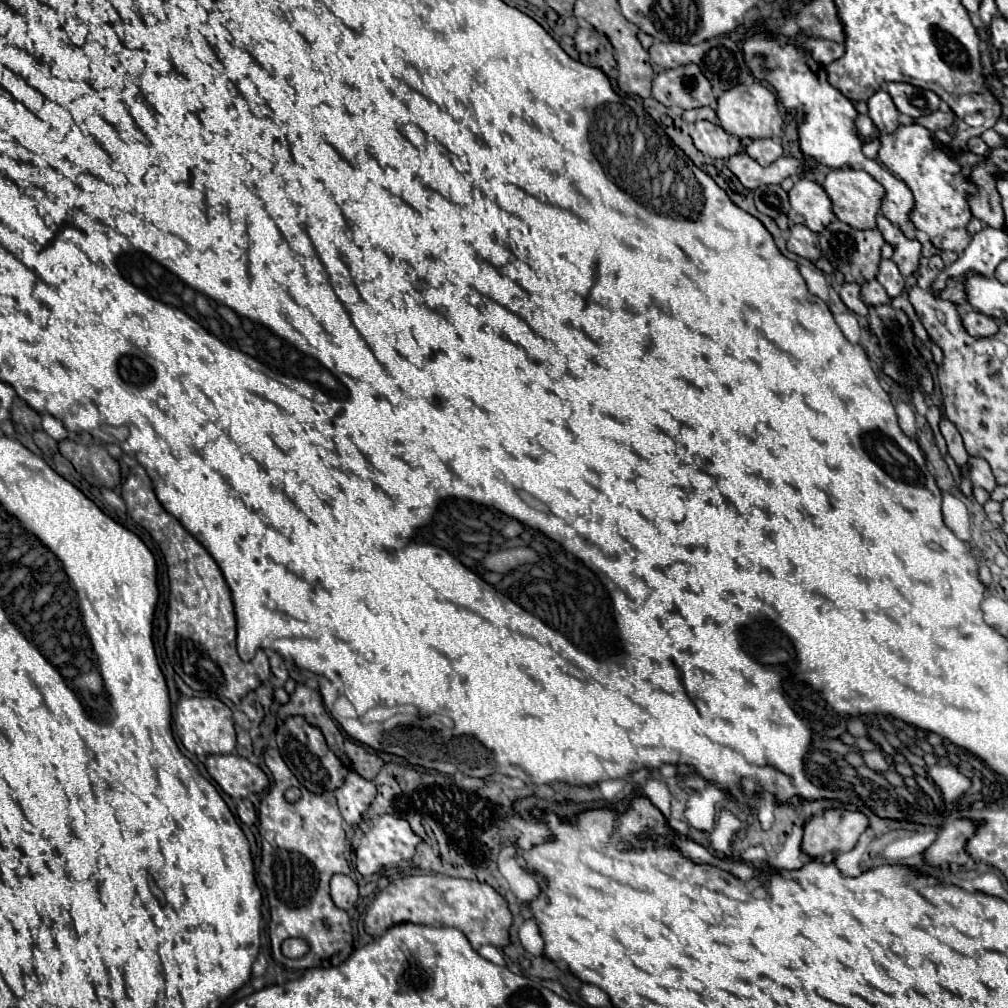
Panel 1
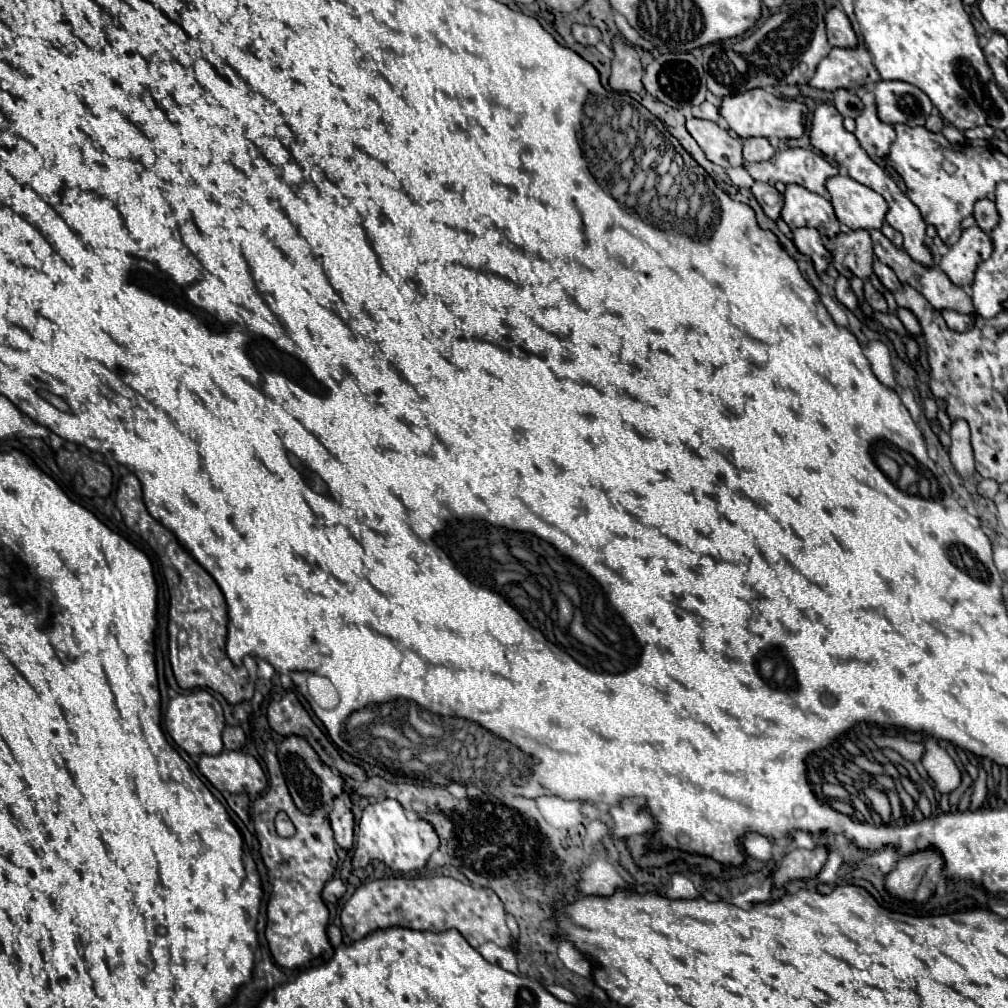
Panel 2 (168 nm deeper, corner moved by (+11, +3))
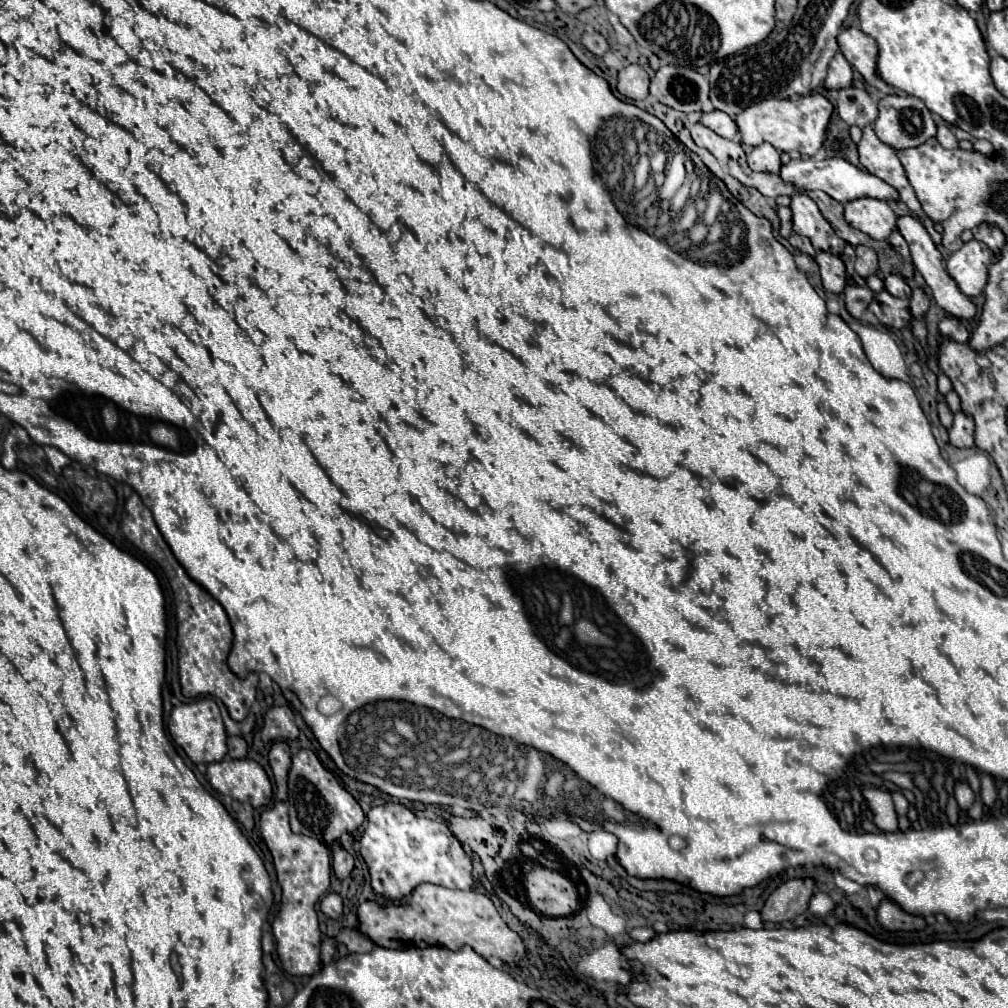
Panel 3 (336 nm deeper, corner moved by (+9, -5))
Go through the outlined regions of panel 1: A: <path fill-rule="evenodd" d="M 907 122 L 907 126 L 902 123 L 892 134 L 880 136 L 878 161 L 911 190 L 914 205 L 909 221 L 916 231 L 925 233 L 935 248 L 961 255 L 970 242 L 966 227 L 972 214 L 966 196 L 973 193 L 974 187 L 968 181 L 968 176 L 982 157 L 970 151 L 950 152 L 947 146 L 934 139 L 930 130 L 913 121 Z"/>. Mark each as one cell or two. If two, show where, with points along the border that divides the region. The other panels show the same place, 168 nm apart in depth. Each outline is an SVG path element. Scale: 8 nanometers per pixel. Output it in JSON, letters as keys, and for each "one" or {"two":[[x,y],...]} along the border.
{"A":"one"}

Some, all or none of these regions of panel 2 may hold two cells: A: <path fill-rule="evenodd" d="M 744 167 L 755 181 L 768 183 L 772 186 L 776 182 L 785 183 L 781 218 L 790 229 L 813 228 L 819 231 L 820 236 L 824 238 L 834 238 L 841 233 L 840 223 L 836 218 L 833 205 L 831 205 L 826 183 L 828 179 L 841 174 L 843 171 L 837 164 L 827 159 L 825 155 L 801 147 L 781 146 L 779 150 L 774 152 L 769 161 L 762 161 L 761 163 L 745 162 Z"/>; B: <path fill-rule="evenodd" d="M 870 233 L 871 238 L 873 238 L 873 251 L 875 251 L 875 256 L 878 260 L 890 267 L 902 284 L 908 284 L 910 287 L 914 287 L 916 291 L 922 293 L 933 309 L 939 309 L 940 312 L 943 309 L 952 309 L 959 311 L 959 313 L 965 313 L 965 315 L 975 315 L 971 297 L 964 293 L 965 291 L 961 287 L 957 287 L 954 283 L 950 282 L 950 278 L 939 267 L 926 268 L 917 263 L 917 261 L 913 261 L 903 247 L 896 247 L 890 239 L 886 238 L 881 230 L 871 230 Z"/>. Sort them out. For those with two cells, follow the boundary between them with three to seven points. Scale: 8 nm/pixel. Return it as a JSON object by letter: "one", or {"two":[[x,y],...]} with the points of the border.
{"A":{"two":[[785,185],[797,183],[829,199]]},"B":"one"}

